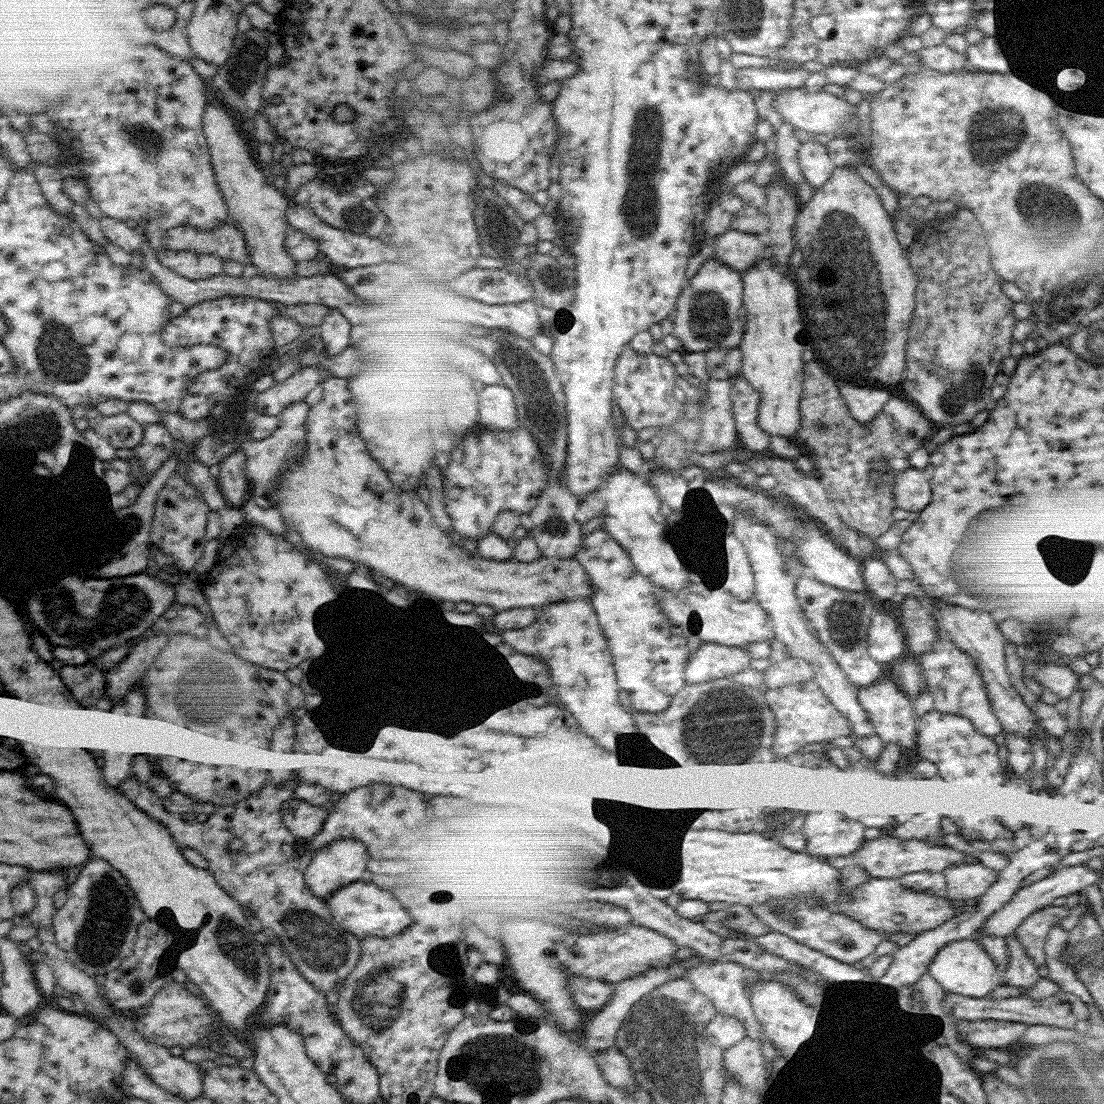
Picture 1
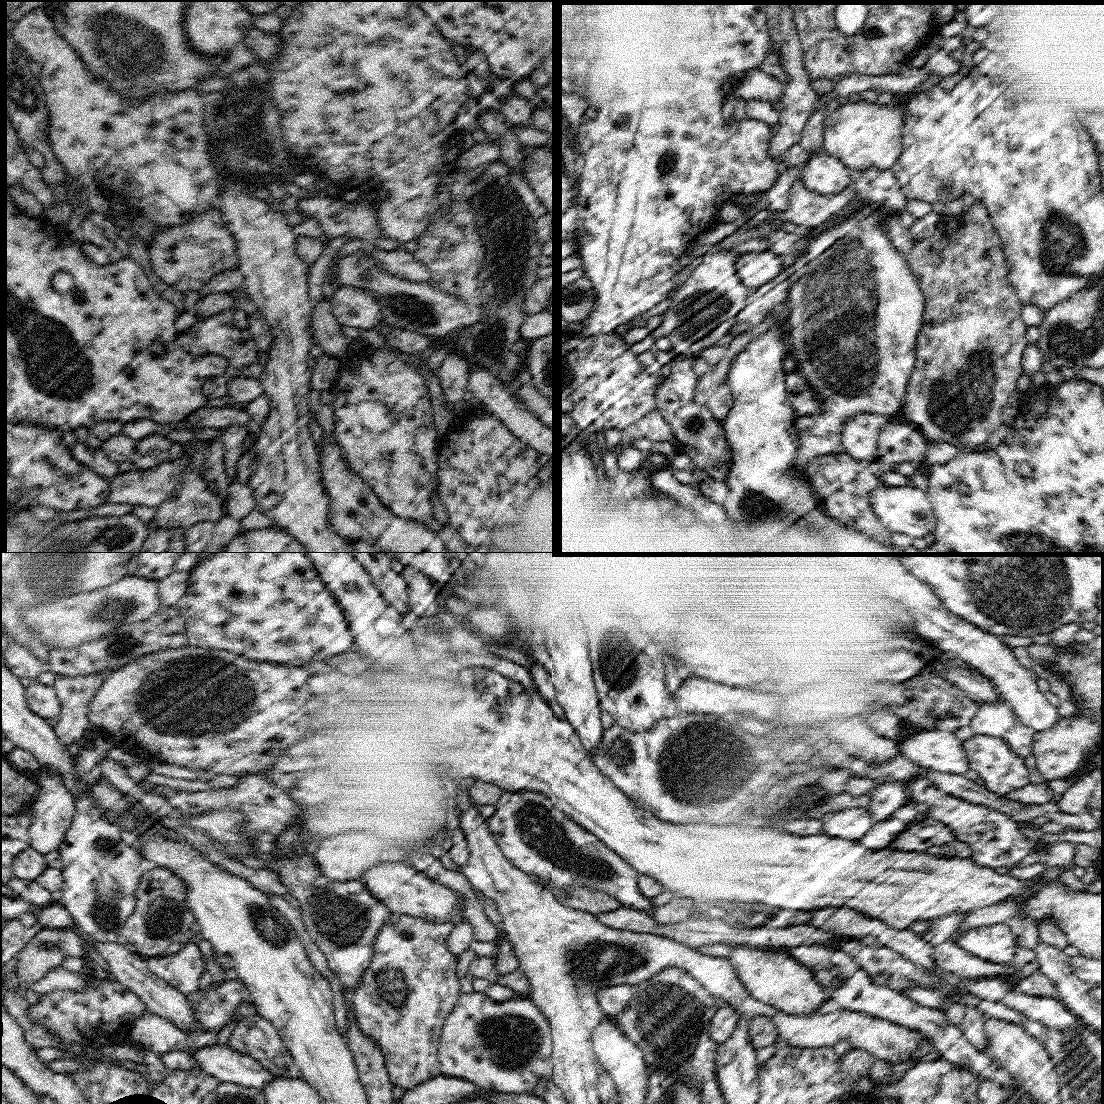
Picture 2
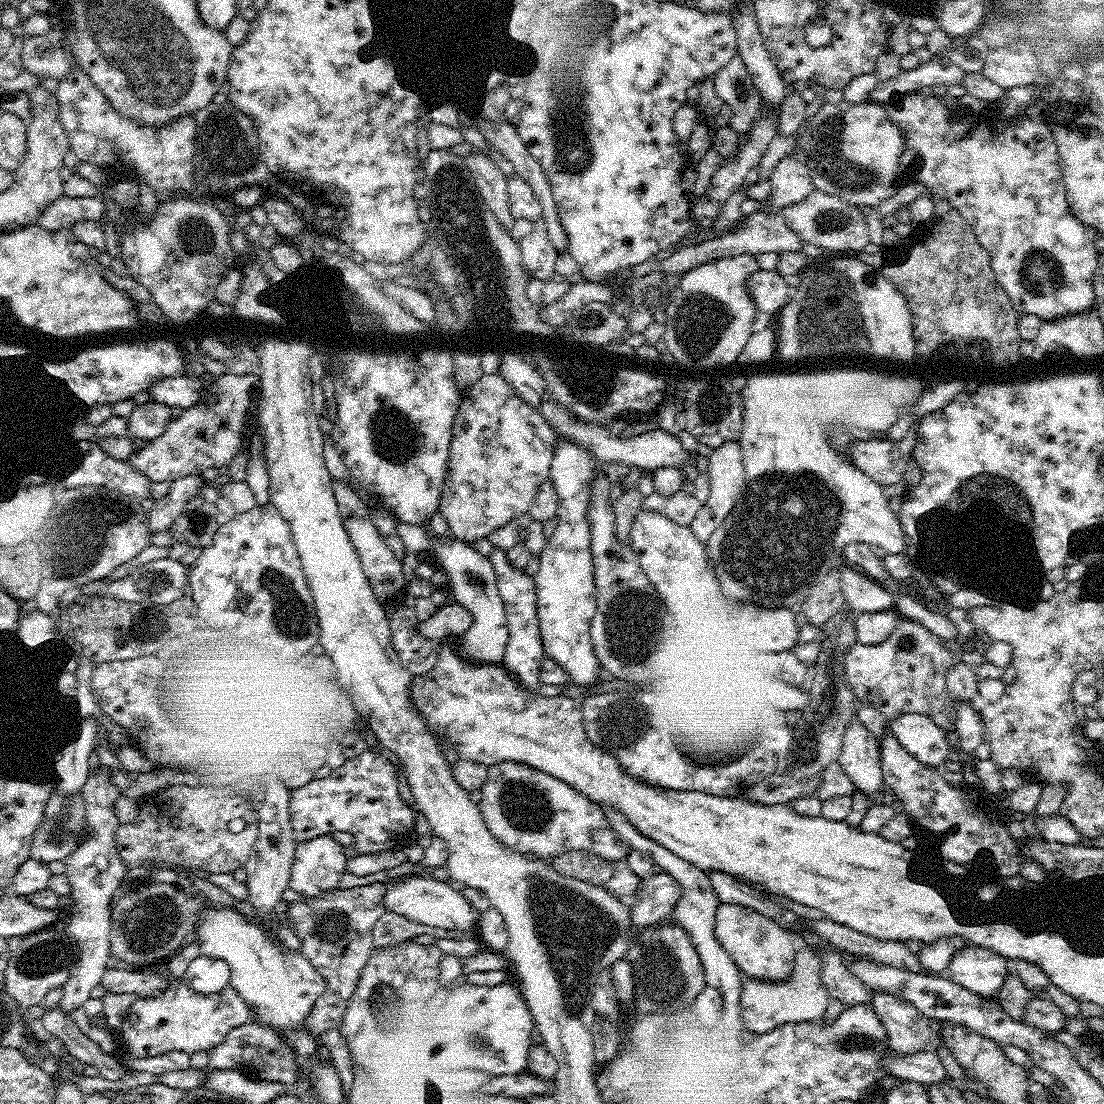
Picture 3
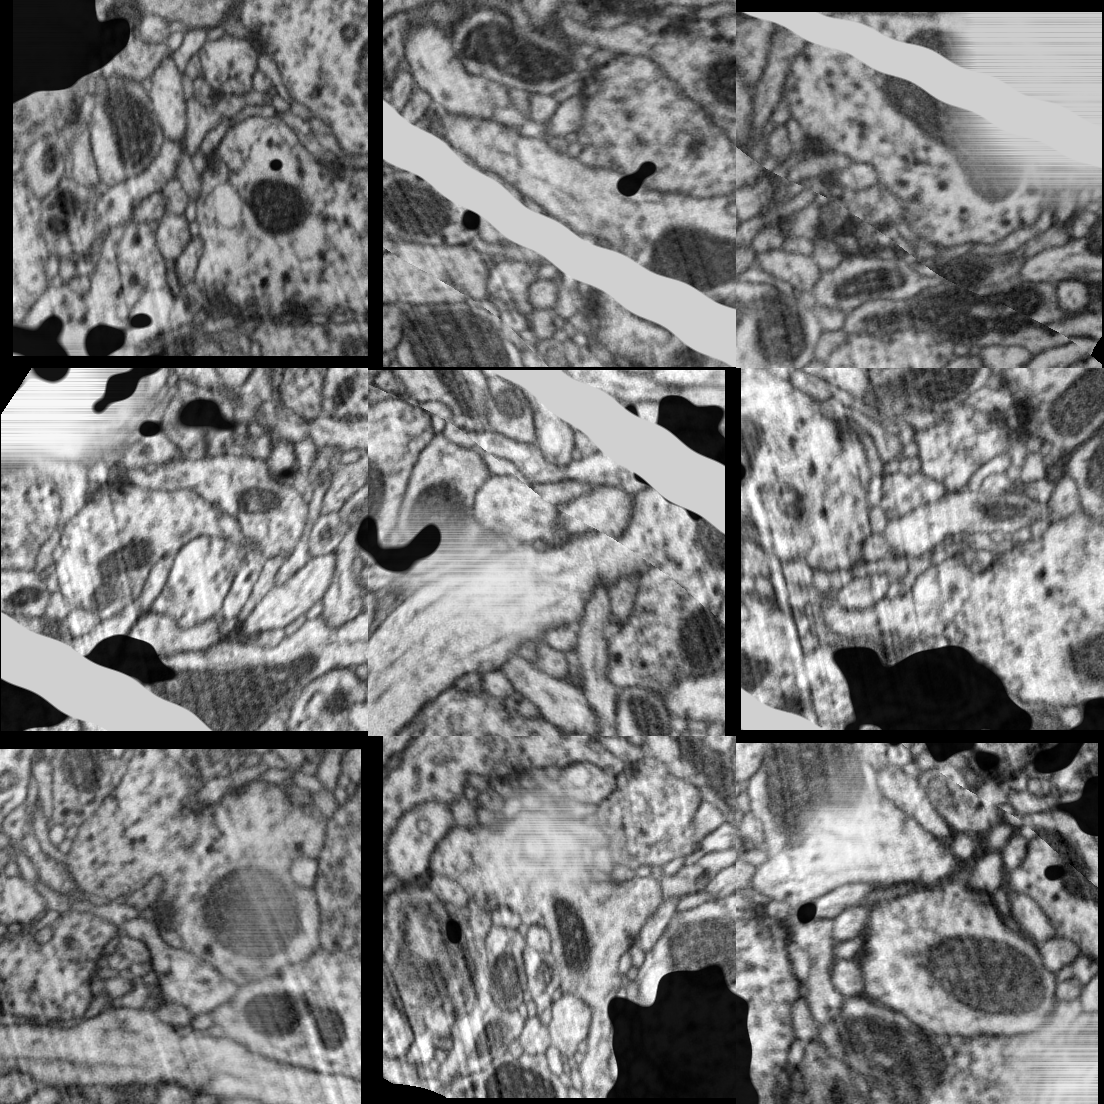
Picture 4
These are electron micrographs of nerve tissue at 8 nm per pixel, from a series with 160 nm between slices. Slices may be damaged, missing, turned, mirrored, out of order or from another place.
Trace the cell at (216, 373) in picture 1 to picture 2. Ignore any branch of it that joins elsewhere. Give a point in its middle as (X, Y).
(227, 334)

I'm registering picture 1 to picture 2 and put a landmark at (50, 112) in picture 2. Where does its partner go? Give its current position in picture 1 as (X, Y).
(74, 94)

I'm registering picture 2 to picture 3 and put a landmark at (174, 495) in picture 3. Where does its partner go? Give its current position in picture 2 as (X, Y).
(169, 510)

